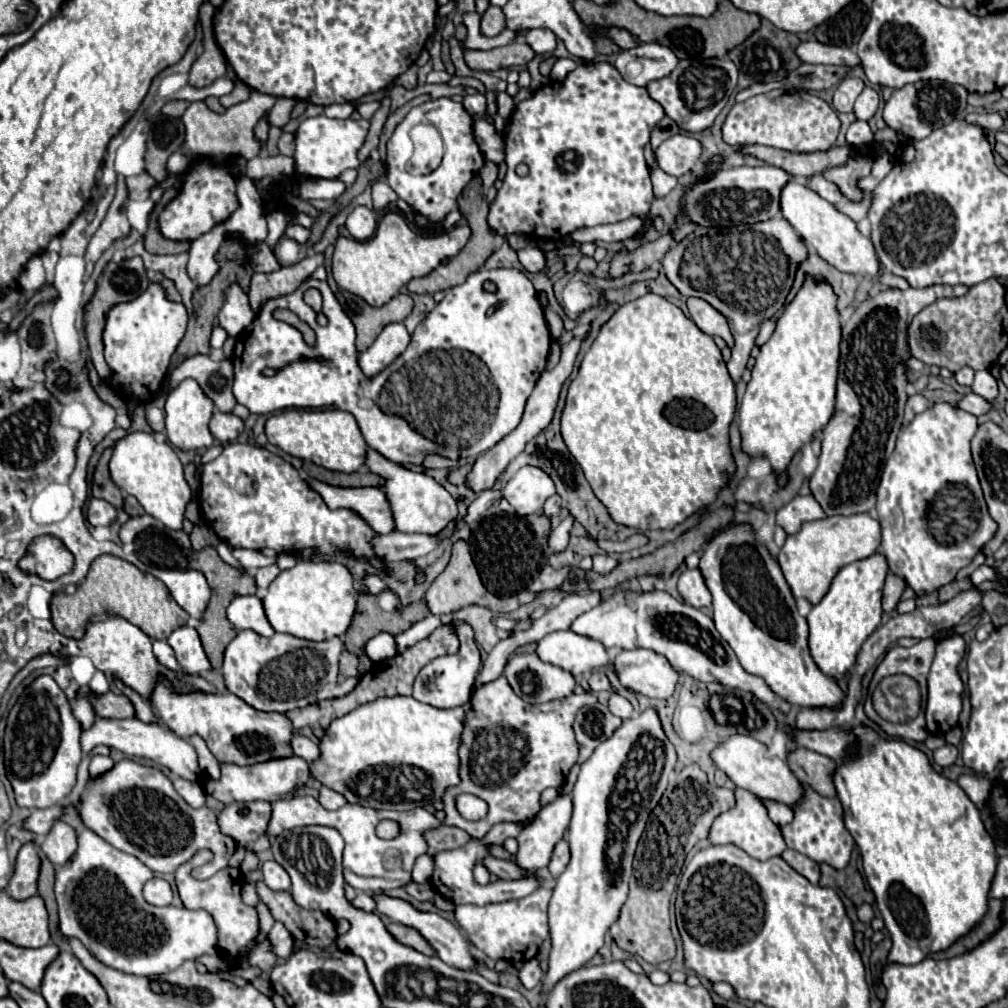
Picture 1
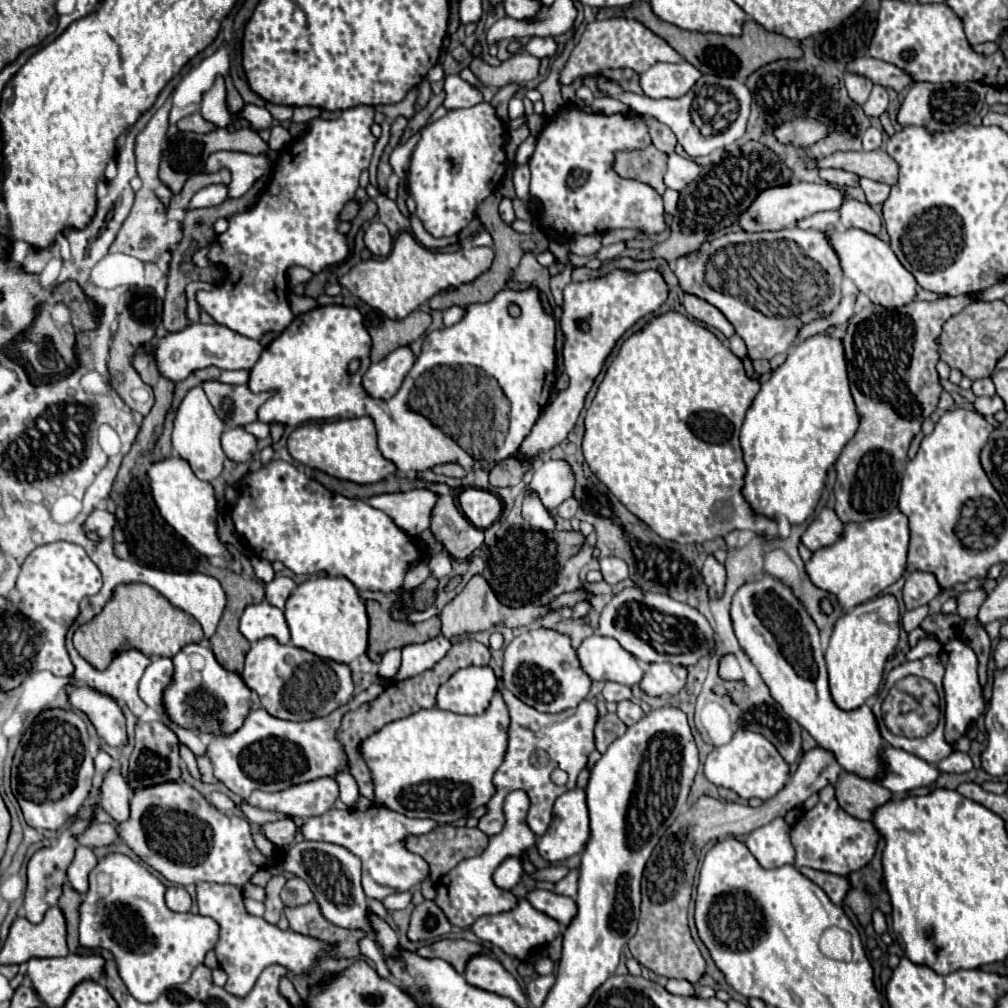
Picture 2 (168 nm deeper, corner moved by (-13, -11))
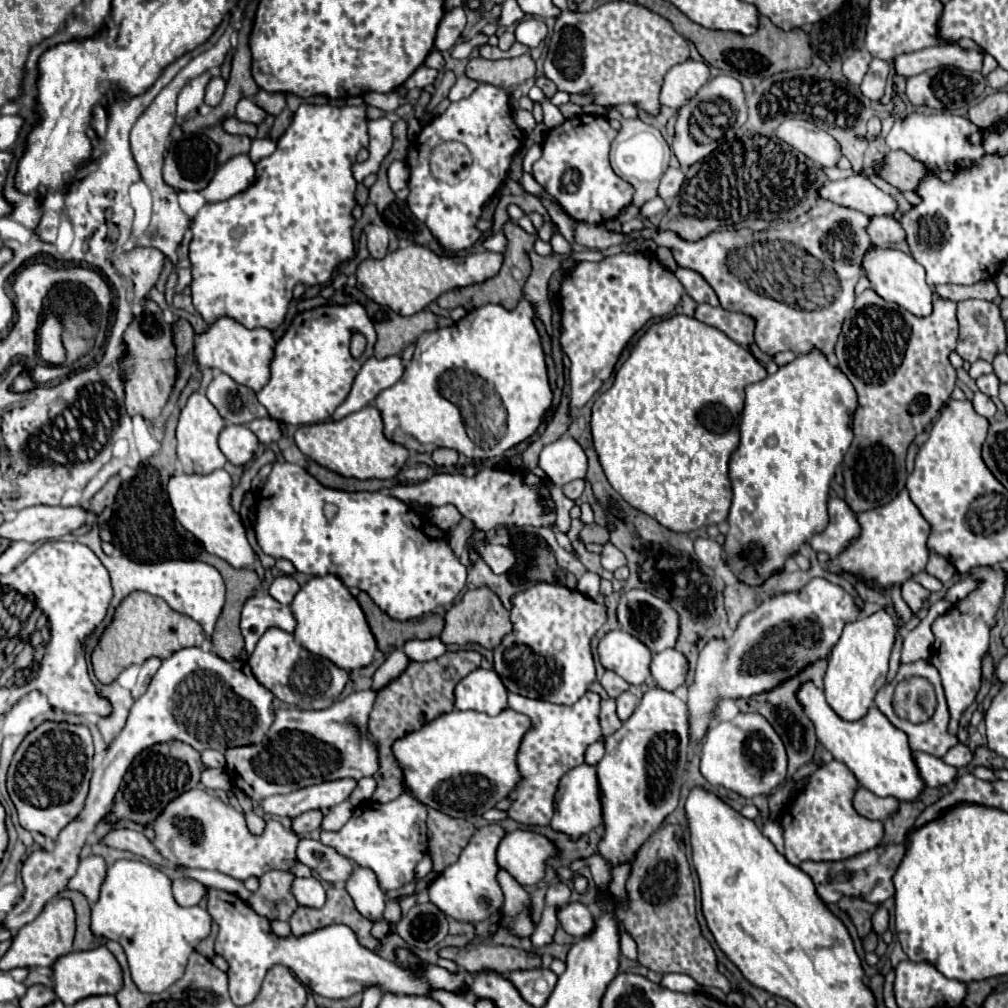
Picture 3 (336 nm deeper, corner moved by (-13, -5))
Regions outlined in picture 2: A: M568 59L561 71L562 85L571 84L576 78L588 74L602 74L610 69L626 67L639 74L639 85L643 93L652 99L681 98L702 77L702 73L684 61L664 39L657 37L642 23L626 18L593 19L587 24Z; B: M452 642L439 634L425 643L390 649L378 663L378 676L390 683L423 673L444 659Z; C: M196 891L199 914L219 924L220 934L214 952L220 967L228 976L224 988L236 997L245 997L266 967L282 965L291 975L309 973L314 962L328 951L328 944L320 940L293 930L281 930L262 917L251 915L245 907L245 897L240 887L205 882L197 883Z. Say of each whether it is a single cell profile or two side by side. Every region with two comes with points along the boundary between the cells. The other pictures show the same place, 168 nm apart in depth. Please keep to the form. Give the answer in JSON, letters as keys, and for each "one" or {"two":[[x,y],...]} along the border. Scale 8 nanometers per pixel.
{"A":{"two":[[683,61],[658,61],[639,74]]},"B":{"two":[[402,648],[400,665],[393,677],[395,680]]},"C":"one"}

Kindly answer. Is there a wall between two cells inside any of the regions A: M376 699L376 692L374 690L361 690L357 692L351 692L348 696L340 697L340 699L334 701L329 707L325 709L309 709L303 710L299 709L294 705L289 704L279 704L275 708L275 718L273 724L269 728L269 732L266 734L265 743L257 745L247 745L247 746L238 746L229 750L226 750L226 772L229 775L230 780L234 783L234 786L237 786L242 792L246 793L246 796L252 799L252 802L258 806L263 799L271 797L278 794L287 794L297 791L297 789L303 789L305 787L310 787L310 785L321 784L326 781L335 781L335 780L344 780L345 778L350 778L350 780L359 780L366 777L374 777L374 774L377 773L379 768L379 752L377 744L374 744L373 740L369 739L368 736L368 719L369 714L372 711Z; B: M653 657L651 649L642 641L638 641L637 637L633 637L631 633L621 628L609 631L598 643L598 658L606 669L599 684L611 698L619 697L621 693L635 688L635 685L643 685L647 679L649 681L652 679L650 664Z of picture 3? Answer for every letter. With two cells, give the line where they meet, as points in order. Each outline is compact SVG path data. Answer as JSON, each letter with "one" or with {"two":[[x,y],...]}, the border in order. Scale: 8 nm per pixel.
{"A":"one","B":{"two":[[606,670],[610,669],[616,672],[631,688]]}}

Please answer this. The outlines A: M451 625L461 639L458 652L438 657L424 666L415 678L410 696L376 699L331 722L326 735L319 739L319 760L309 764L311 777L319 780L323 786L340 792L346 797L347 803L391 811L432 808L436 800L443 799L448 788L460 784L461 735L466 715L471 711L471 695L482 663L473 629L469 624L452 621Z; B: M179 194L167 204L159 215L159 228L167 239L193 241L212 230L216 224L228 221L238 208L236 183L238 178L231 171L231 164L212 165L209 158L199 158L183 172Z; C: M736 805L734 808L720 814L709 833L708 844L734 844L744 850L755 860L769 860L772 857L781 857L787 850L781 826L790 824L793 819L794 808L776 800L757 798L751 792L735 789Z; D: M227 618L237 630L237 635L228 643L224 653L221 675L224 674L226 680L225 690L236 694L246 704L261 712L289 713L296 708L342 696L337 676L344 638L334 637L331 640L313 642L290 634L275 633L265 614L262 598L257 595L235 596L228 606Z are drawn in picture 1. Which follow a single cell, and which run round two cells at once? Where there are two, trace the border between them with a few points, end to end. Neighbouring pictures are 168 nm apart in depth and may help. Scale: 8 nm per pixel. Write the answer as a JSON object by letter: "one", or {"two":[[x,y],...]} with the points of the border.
{"A":{"two":[[410,695],[435,707],[444,708],[454,707],[470,701]]},"B":"one","C":{"two":[[759,798],[767,811],[767,815],[780,827]]},"D":{"two":[[237,631],[248,628],[264,636],[271,636],[275,633]]}}

